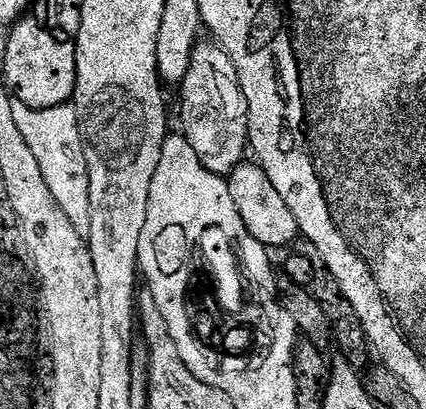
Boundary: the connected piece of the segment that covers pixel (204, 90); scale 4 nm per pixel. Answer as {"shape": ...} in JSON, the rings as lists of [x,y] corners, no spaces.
{"shape":[[[214,40],[200,41],[192,52],[183,90],[183,137],[193,144],[193,152],[209,172],[229,176],[244,161],[249,143],[249,104],[239,83],[237,68],[222,46]]]}

